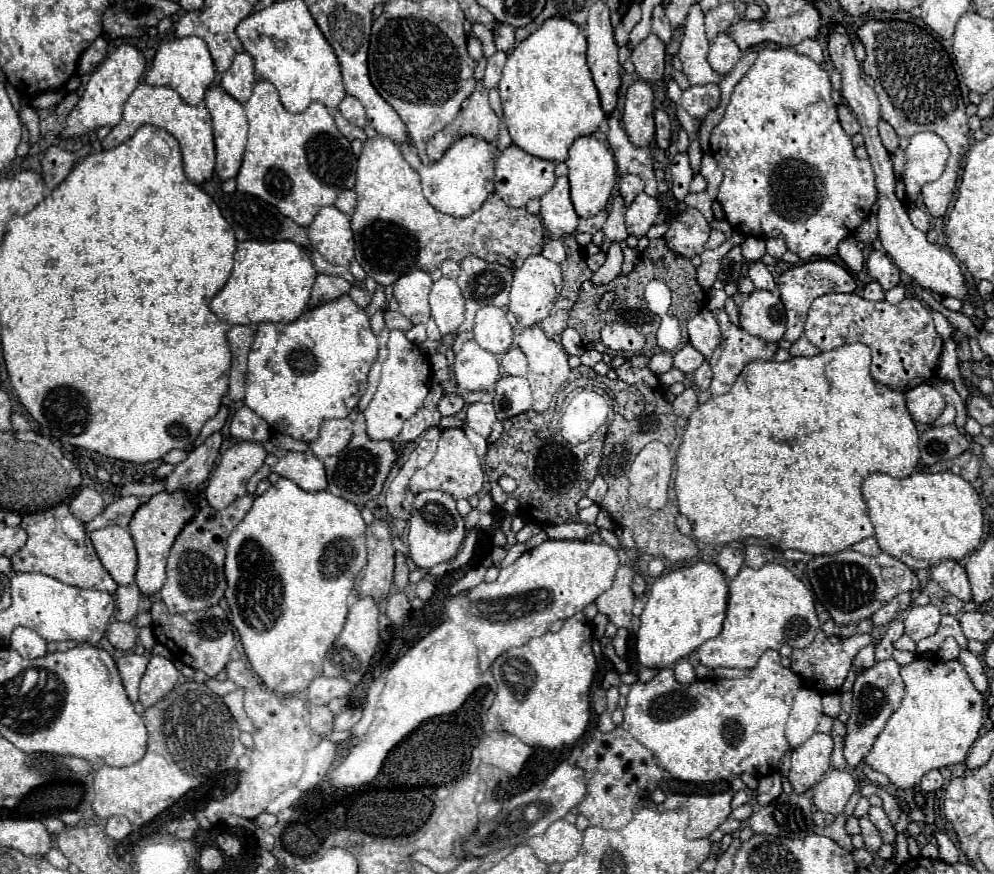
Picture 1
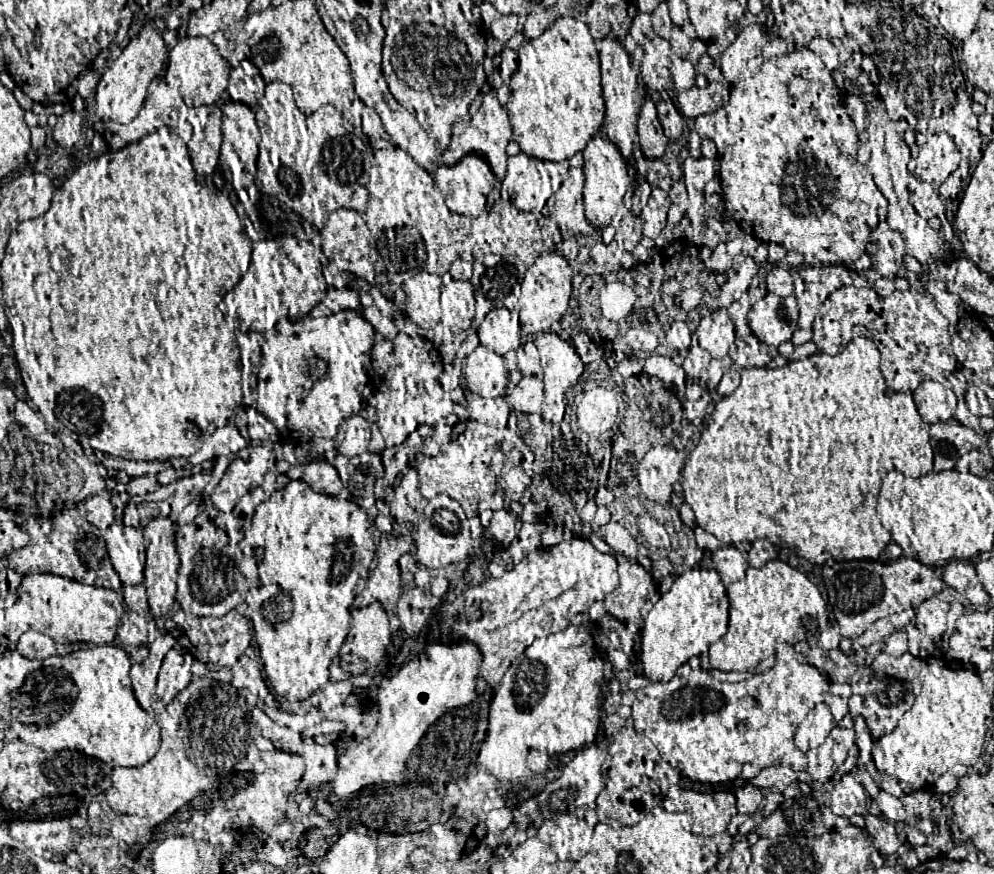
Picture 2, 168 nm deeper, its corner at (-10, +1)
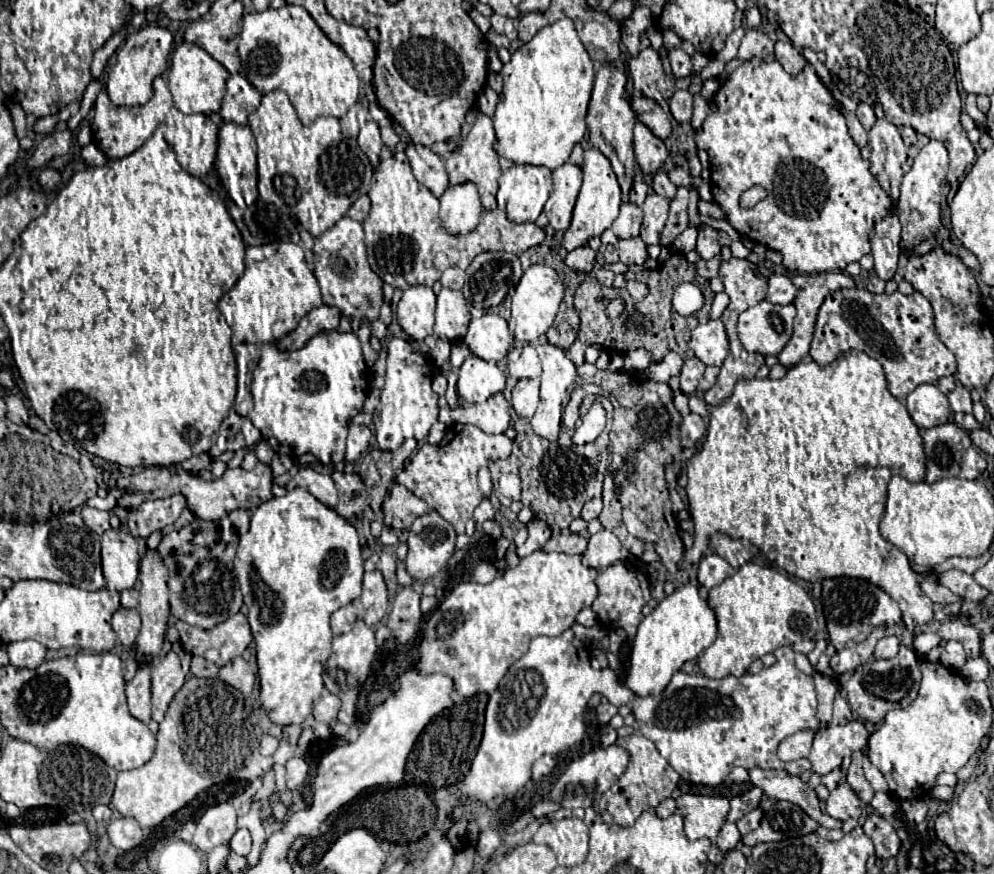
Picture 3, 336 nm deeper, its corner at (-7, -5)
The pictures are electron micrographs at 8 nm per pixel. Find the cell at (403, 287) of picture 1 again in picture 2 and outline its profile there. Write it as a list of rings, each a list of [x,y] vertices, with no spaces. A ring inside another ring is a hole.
[[[426,271],[412,275],[404,281],[402,291],[406,295],[404,307],[406,317],[420,329],[432,329],[440,319],[438,307],[438,293],[440,293],[440,279]]]

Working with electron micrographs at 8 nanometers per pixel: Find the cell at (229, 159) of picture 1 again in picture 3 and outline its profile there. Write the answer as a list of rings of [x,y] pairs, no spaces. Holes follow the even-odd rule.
[[[223,123],[218,132],[217,173],[221,183],[227,189],[229,197],[241,207],[249,207],[257,201],[257,143],[247,125]]]

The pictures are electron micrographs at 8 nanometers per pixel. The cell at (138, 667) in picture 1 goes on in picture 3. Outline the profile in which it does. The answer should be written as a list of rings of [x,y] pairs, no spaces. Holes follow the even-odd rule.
[[[141,665],[137,675],[127,683],[127,703],[129,713],[141,723],[151,721],[151,667]]]

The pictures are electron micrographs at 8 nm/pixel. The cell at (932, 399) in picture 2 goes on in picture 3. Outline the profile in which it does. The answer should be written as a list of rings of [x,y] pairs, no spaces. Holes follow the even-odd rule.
[[[923,383],[915,391],[911,391],[905,405],[919,429],[943,425],[949,421],[951,415],[949,401],[945,399],[945,395],[929,383]]]

